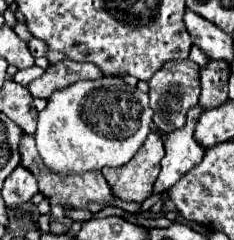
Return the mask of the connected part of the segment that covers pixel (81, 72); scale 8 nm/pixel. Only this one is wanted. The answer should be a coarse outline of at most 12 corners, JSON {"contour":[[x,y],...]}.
{"contour":[[64,59],[28,85],[34,97],[48,99],[80,79],[98,79],[96,65]]}

